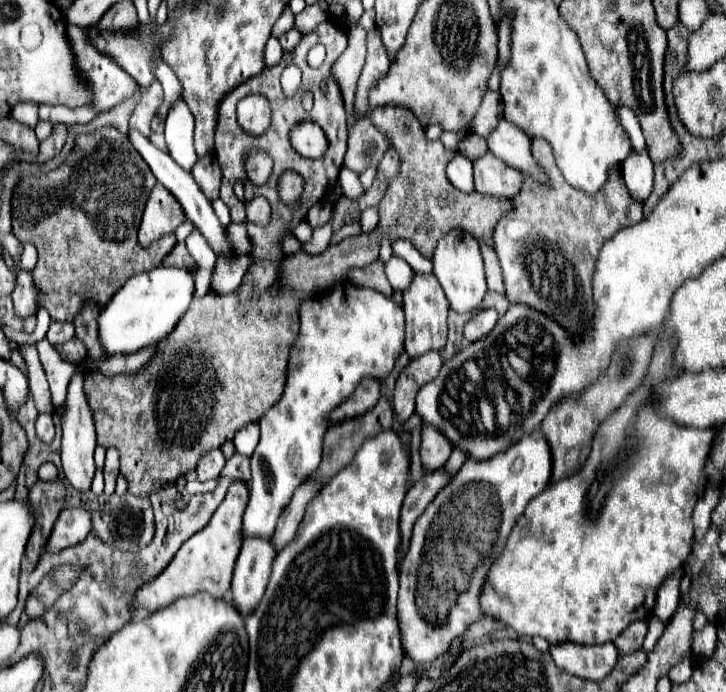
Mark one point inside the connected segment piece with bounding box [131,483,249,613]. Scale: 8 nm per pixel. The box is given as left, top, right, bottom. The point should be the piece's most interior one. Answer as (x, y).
(205, 562)

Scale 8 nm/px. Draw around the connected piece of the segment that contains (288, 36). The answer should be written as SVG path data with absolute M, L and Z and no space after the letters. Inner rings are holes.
M297 29L287 31L285 35L279 37L279 43L281 43L283 51L293 51L293 49L297 47L297 43L299 43L299 31L297 31Z

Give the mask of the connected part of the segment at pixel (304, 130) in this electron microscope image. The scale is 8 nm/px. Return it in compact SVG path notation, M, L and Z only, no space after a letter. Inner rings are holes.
M313 121L295 125L291 131L291 143L303 157L310 159L323 157L329 149L325 131L319 125L313 125Z

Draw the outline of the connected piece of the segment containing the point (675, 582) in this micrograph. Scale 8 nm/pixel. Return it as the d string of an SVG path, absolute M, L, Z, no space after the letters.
M675 571L673 575L669 575L665 579L665 583L661 585L659 593L657 593L657 603L655 603L655 615L661 621L669 621L675 613L675 609L679 607L681 601L681 593L679 593L679 579L681 579L683 571Z

